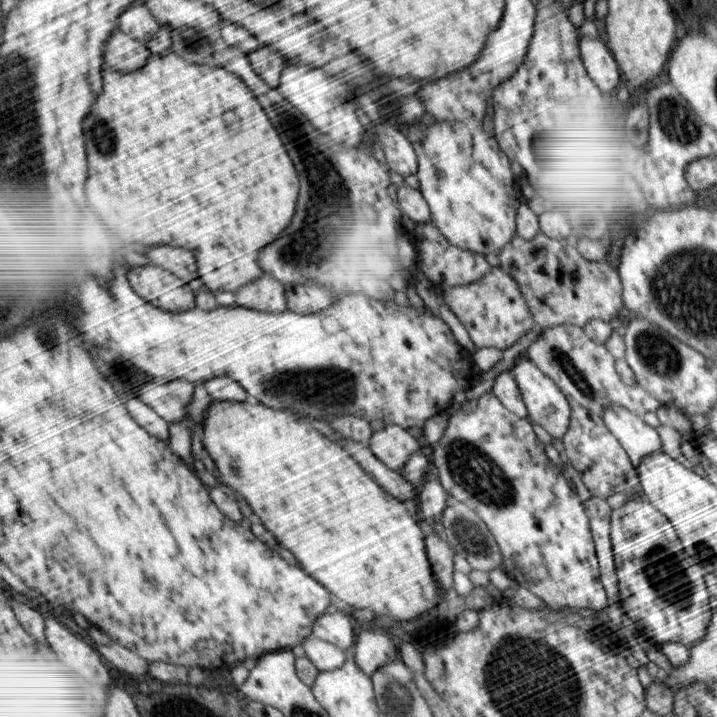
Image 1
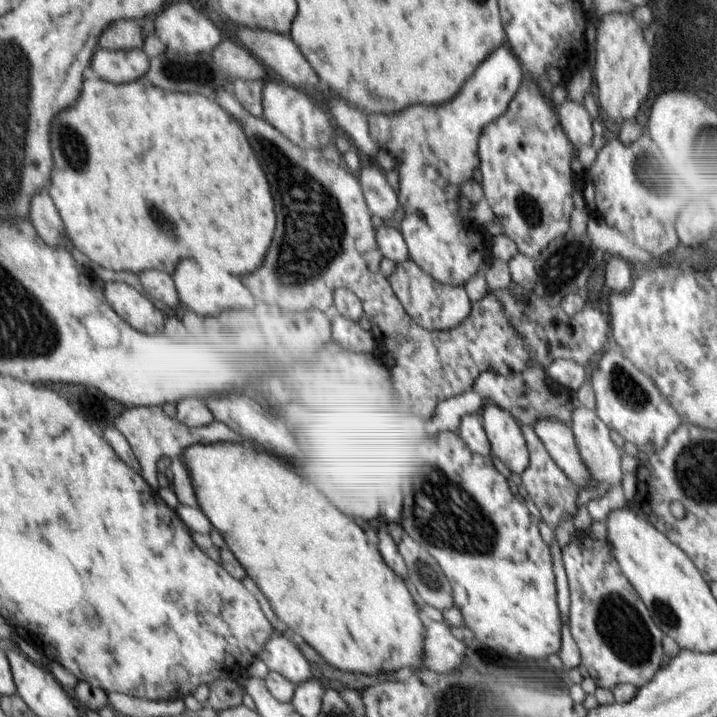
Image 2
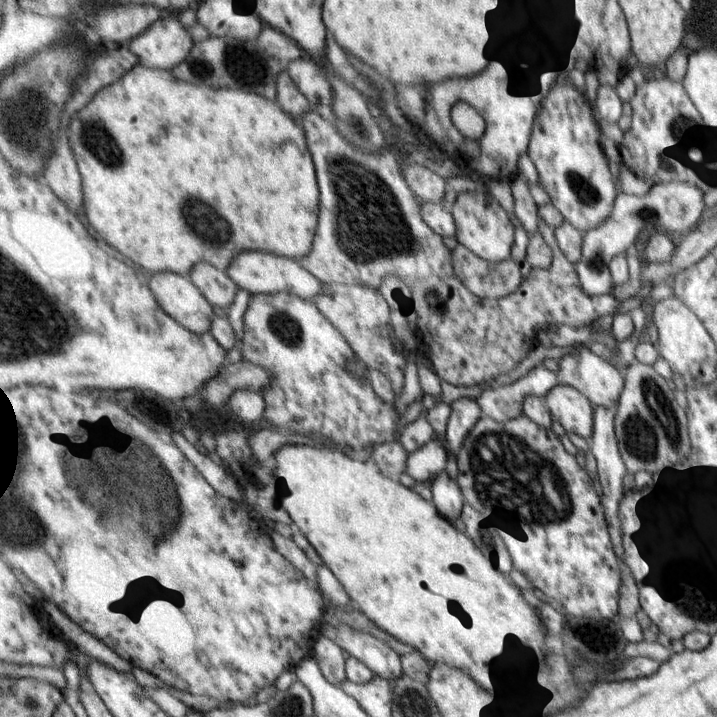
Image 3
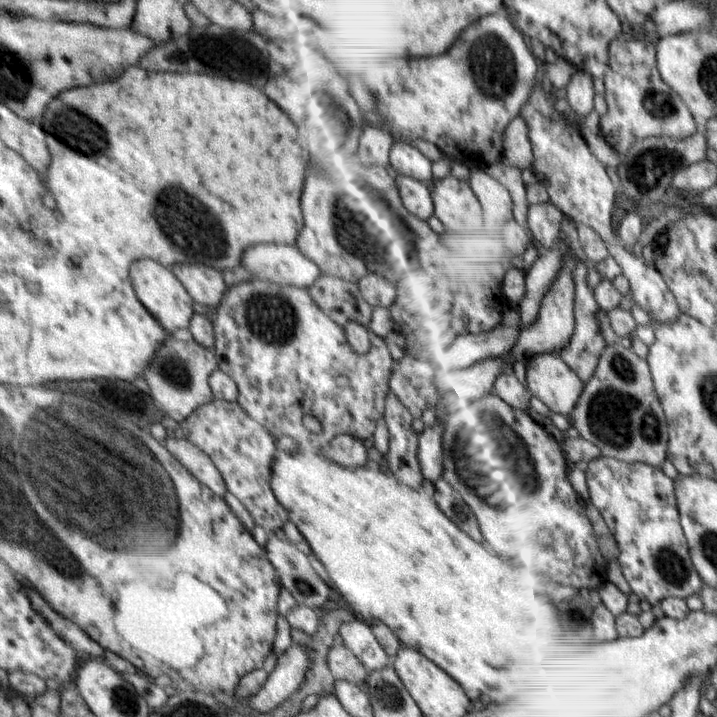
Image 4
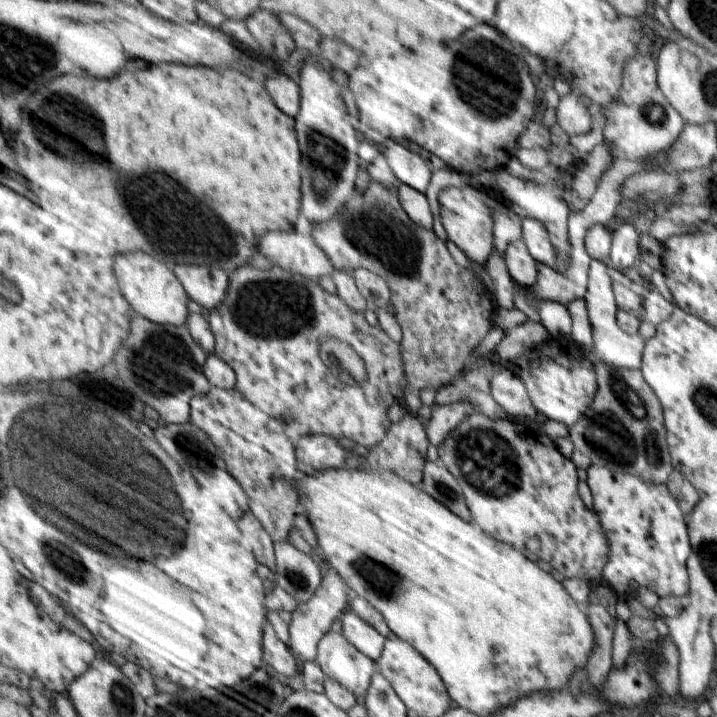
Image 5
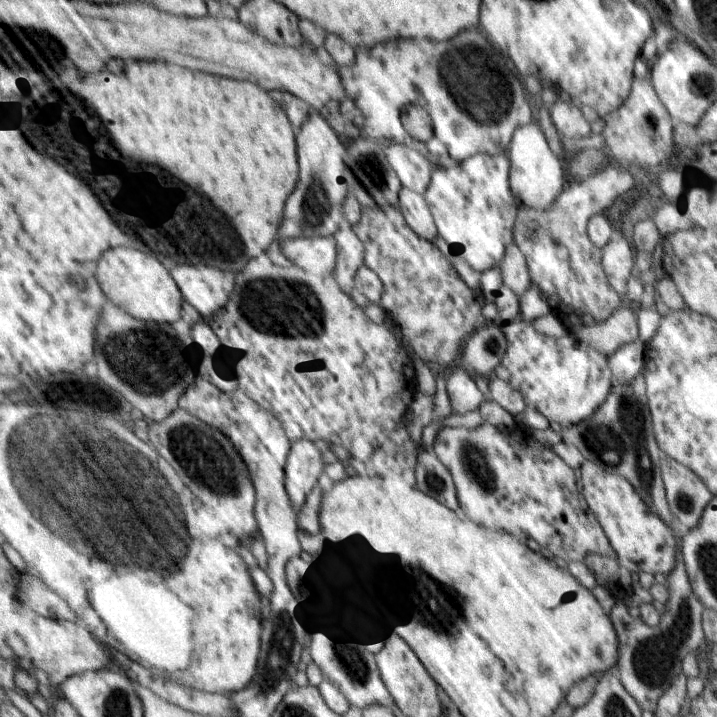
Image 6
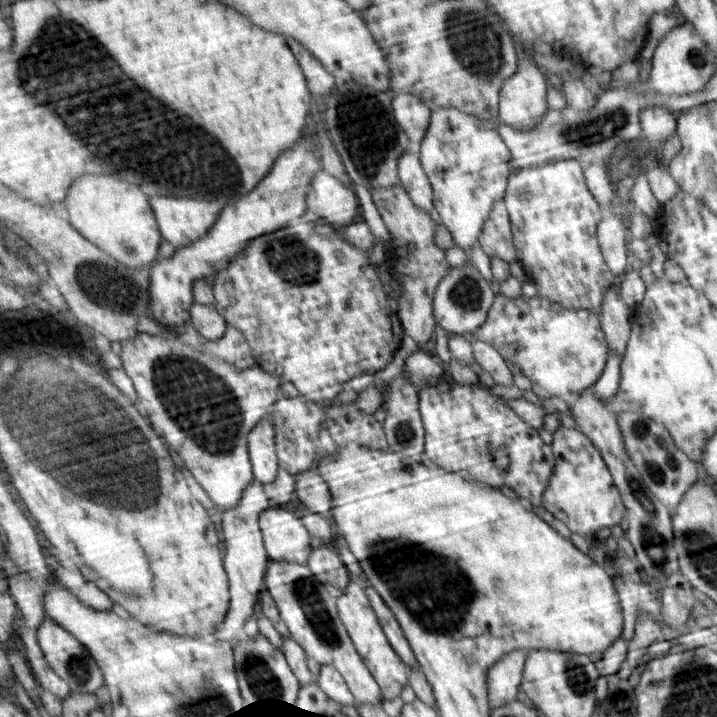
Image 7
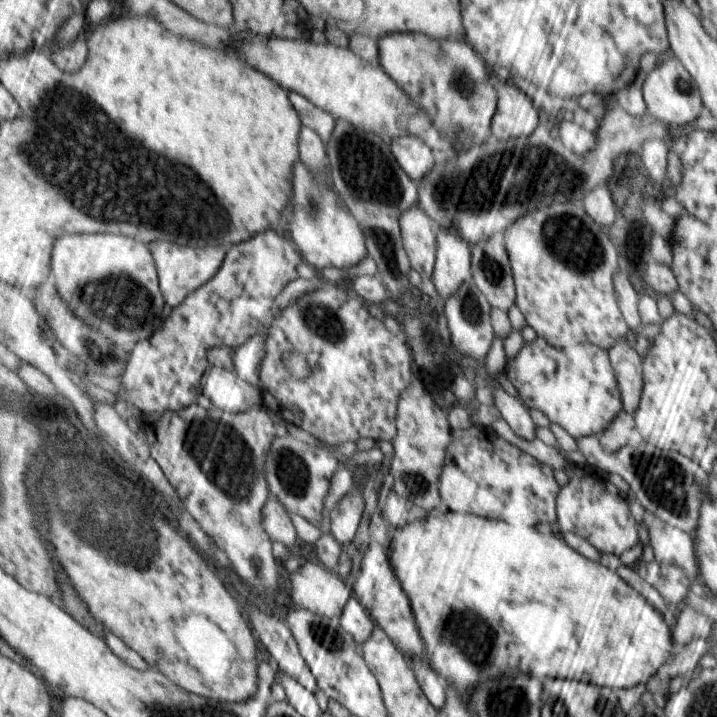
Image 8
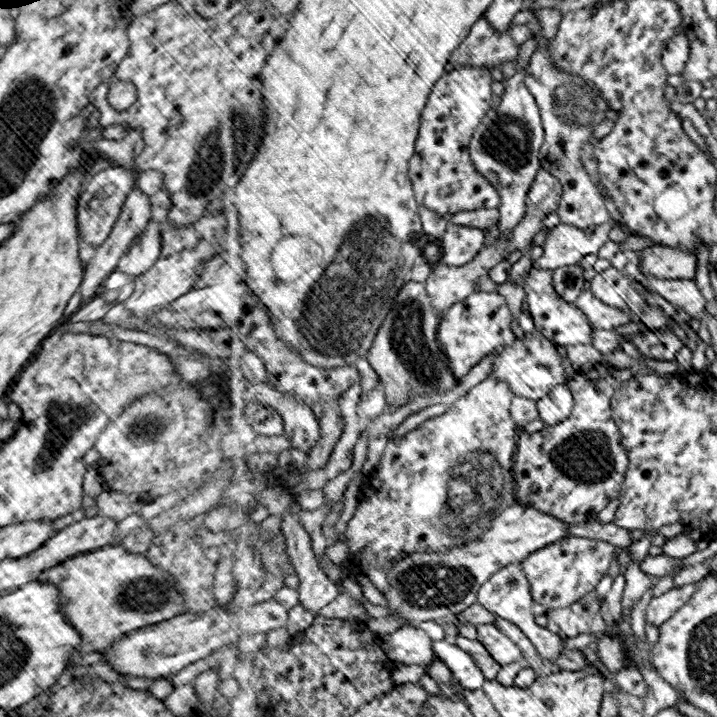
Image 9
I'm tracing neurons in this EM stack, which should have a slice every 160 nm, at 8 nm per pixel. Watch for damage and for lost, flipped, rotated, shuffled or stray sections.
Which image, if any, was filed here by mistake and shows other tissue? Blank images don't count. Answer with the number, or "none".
9

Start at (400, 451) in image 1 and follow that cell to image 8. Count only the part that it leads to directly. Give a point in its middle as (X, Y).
(276, 519)

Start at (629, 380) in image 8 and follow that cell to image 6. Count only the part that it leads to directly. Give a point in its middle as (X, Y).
(620, 327)

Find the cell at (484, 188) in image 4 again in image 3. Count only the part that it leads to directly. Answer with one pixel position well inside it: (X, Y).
(525, 209)

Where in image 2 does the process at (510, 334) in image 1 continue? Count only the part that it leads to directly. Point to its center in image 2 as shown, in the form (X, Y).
(326, 242)

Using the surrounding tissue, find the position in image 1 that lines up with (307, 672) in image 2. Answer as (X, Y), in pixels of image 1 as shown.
(355, 639)

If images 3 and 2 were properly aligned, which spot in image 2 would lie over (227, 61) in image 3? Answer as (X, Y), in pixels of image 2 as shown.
(194, 70)

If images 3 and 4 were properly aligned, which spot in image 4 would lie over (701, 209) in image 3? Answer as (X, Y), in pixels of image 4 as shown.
(677, 183)

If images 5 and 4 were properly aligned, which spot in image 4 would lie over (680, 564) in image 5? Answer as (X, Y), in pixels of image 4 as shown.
(677, 557)

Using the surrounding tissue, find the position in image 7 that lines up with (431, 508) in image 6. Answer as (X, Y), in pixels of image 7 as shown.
(410, 463)

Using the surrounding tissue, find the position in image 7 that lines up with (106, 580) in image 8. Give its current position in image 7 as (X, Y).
(81, 514)

